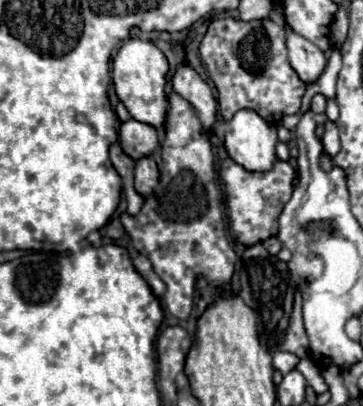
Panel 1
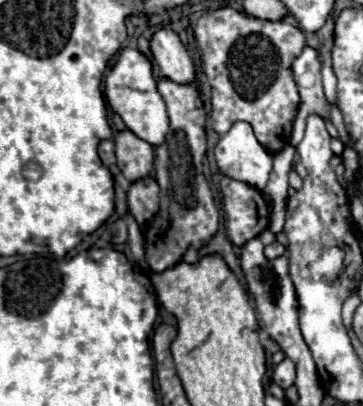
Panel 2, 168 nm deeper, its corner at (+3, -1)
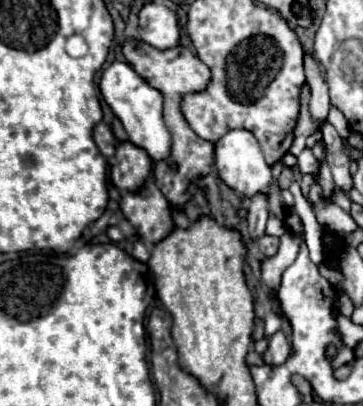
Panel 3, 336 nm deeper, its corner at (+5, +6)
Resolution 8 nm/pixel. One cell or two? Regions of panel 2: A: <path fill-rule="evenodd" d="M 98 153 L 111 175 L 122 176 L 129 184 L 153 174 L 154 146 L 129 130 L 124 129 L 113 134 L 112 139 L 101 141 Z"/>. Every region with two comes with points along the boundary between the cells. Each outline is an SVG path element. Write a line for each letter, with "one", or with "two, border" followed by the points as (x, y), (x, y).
A: two, border (113, 138), (115, 163), (121, 175)

